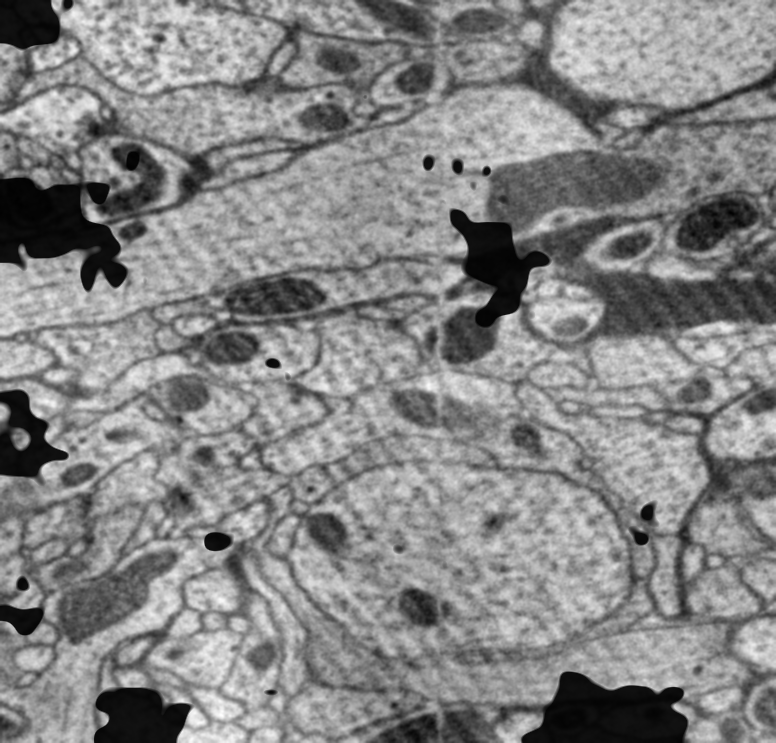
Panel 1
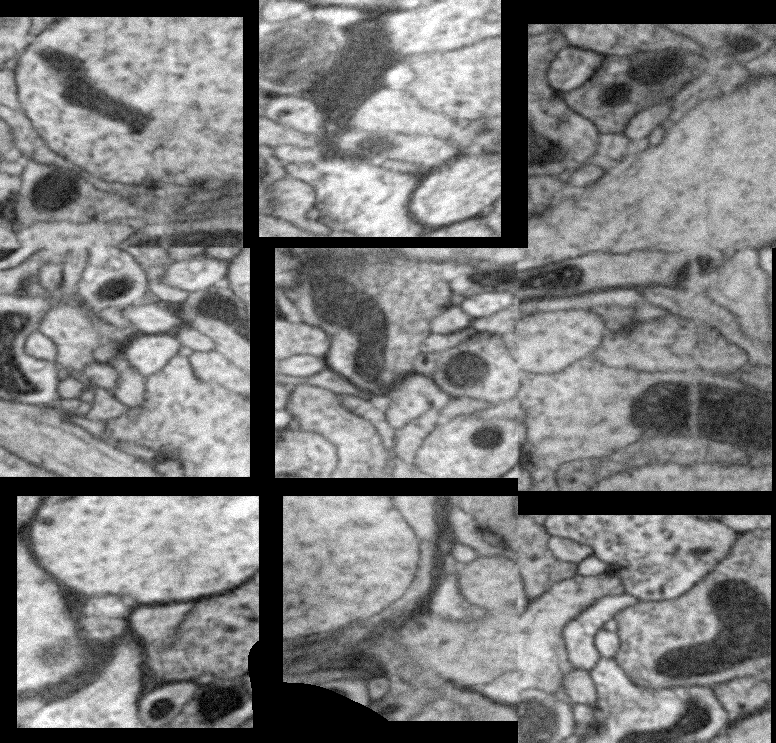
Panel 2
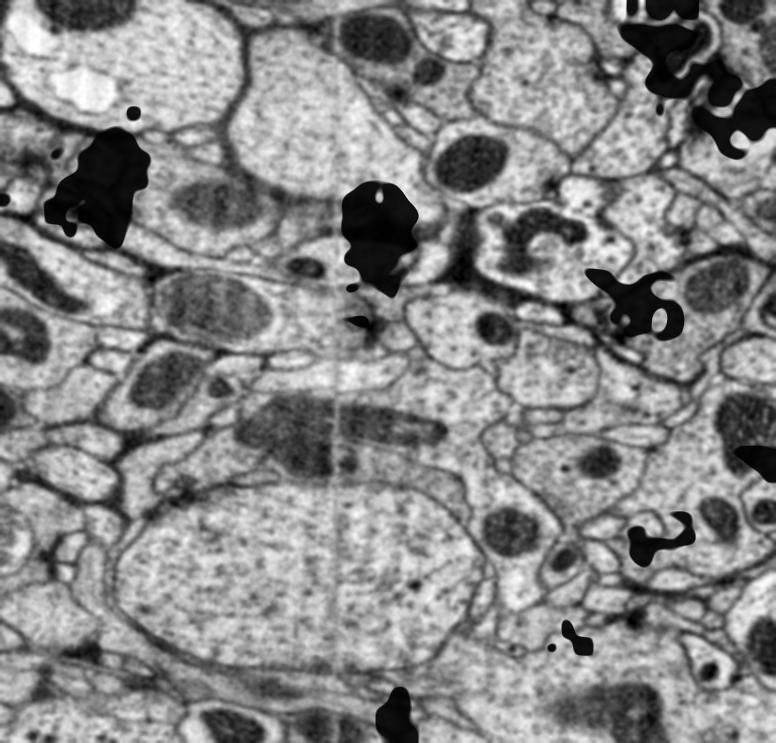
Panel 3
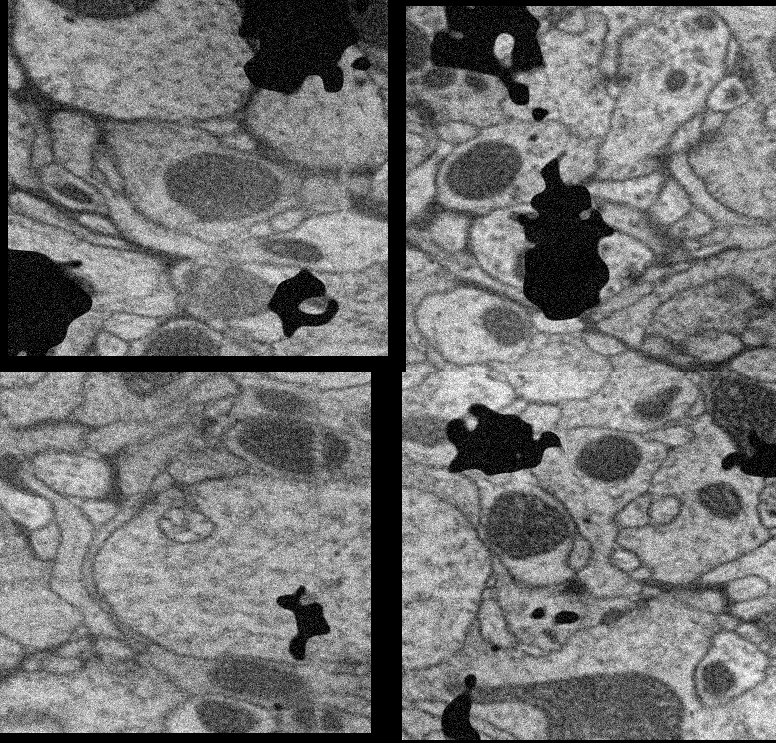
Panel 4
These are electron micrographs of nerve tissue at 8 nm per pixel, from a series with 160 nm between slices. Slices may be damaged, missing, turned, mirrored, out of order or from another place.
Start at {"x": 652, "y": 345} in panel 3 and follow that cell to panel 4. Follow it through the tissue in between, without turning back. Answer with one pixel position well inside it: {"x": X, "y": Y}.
{"x": 723, "y": 305}

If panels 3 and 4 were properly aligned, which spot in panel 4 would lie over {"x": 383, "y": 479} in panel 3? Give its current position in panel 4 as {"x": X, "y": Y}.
{"x": 365, "y": 468}

